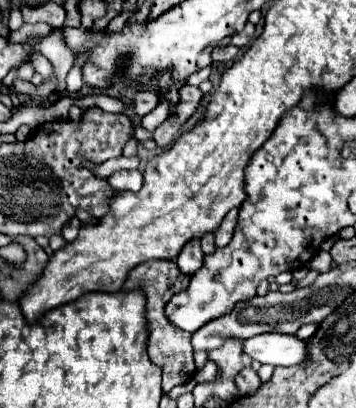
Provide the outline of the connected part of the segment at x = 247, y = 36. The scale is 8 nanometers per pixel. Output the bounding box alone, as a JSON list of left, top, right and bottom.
[231,22,255,46]

